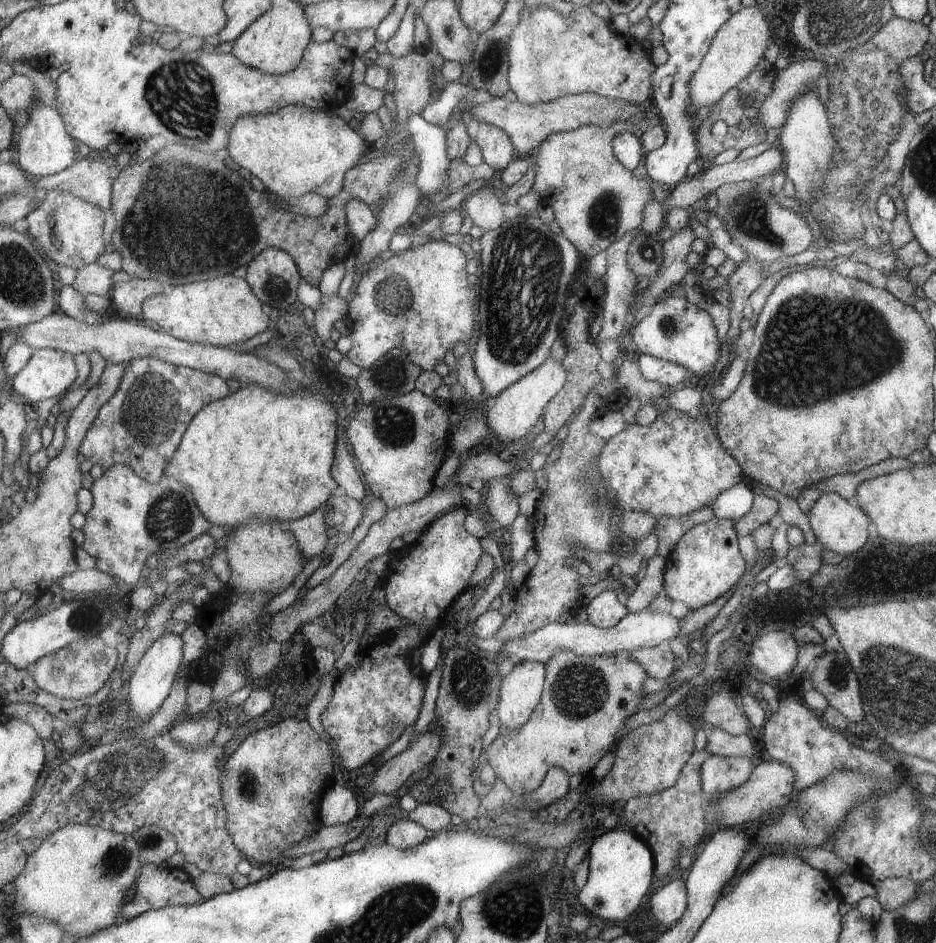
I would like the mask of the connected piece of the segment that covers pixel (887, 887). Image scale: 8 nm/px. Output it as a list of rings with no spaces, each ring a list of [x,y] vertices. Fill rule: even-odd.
[[[887,877],[880,881],[874,881],[873,886],[876,888],[874,897],[883,911],[901,906],[918,895],[918,884],[901,877]]]

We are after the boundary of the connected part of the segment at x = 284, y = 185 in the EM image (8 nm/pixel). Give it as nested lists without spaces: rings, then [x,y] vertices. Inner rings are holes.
[[[289,104],[271,114],[239,116],[227,134],[231,164],[257,177],[266,191],[284,199],[307,193],[333,198],[342,190],[343,176],[363,154],[363,140],[339,116]]]

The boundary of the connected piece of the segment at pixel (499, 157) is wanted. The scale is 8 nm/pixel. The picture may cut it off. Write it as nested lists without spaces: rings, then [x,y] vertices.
[[[477,122],[474,142],[479,146],[482,162],[491,167],[493,172],[505,169],[516,156],[509,136],[487,122]]]

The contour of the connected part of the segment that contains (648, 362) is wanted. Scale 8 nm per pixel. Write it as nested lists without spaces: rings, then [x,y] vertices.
[[[638,354],[636,359],[641,376],[647,381],[659,383],[663,386],[674,387],[679,382],[690,382],[689,372],[673,362],[666,362],[662,359],[657,359],[647,354]]]

